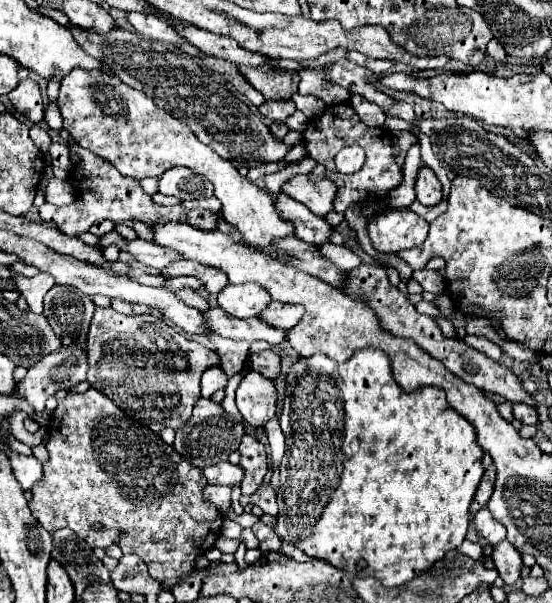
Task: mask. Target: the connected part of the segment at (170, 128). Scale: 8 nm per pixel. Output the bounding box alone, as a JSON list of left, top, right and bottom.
[57,68,295,254]

